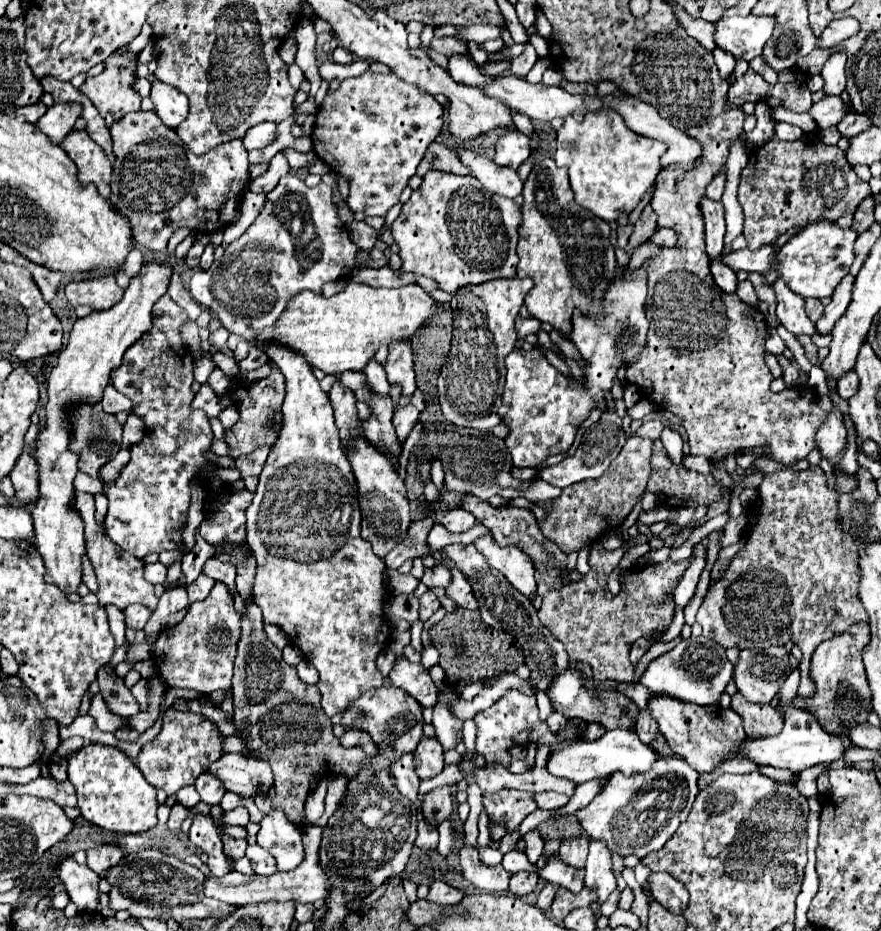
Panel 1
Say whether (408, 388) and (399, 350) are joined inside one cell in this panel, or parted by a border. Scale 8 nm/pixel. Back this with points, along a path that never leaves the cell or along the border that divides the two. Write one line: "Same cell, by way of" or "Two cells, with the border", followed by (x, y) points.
Same cell, by way of (401, 375), (391, 361)

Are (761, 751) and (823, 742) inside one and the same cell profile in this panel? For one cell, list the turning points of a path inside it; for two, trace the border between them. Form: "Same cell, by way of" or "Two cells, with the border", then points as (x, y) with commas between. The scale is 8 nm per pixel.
Same cell, by way of (763, 755)

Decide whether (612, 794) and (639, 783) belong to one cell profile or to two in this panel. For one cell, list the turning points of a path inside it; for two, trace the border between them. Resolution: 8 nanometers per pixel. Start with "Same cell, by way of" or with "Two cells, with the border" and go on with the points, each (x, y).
Same cell, by way of (625, 794)

